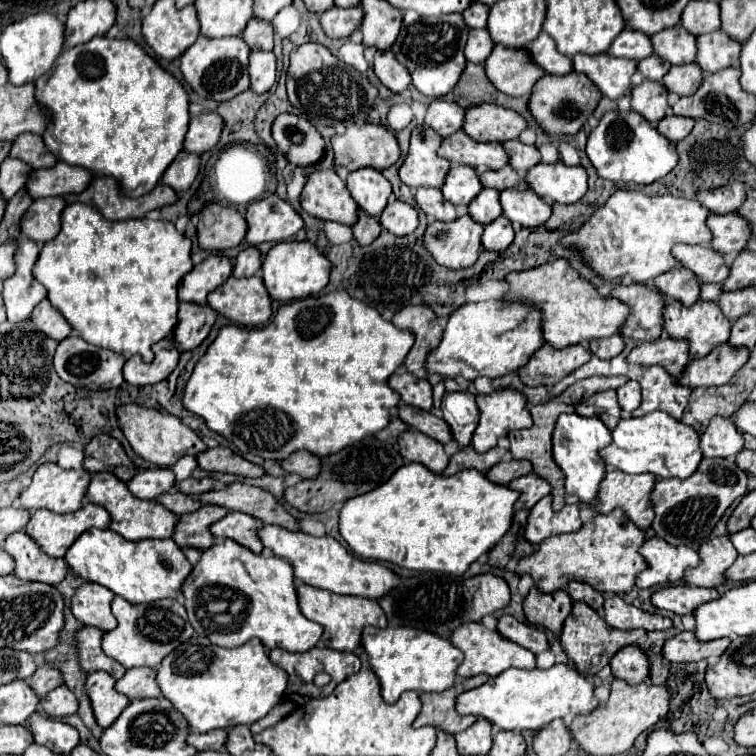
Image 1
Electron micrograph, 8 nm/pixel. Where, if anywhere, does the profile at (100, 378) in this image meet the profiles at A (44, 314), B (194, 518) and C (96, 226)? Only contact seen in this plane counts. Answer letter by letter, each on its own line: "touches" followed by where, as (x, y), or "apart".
A: touches (66, 337)
B: apart
C: touches (99, 345)

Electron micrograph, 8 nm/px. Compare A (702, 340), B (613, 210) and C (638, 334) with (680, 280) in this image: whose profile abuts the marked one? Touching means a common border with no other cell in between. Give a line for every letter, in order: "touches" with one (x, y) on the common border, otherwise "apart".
A: touches (682, 303)
B: touches (665, 272)
C: touches (658, 293)

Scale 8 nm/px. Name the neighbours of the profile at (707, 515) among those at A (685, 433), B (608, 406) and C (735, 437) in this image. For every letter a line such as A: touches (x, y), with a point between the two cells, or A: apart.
A: touches (678, 477)
B: apart
C: touches (718, 458)

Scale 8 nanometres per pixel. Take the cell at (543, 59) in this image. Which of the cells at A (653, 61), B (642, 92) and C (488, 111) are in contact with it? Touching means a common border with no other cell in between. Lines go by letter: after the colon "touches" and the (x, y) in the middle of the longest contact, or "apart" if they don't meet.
A: apart
B: apart
C: apart

